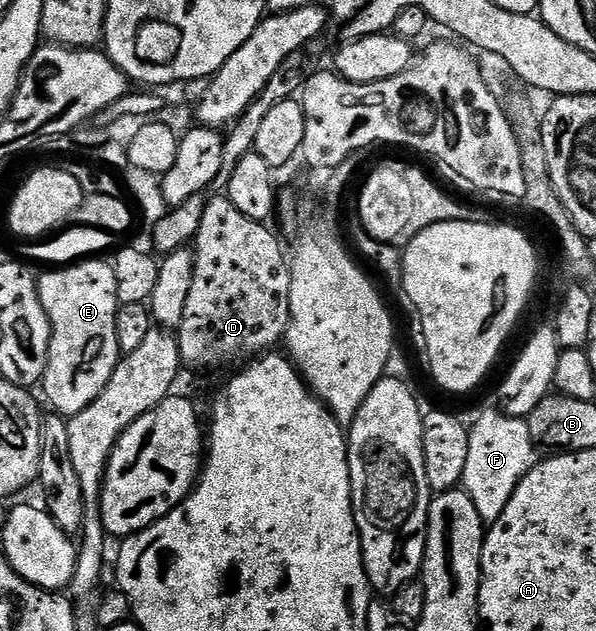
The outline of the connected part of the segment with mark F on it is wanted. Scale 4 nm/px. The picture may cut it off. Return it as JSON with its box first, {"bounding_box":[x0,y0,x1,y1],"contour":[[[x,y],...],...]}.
{"bounding_box":[462,409,539,525],"contour":[[[500,409],[485,411],[470,427],[468,461],[465,462],[462,489],[473,499],[486,525],[495,523],[509,504],[516,486],[539,462],[526,419],[508,417]]]}

